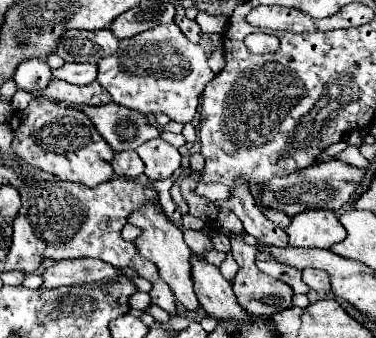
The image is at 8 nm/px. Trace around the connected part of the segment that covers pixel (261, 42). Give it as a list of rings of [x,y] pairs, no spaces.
[[[252,33],[246,37],[248,51],[254,51],[258,55],[262,53],[274,53],[278,49],[278,39],[270,33]]]

